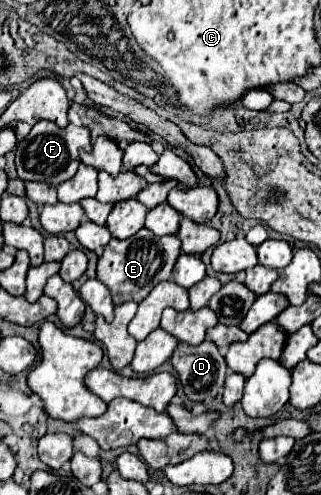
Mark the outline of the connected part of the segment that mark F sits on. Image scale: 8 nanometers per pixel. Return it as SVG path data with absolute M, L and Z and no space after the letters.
M39 120L27 138L23 138L17 144L17 174L21 180L33 180L33 182L47 182L53 186L59 186L61 182L69 180L79 166L79 148L91 150L91 132L85 126L73 126L59 128L55 122Z

